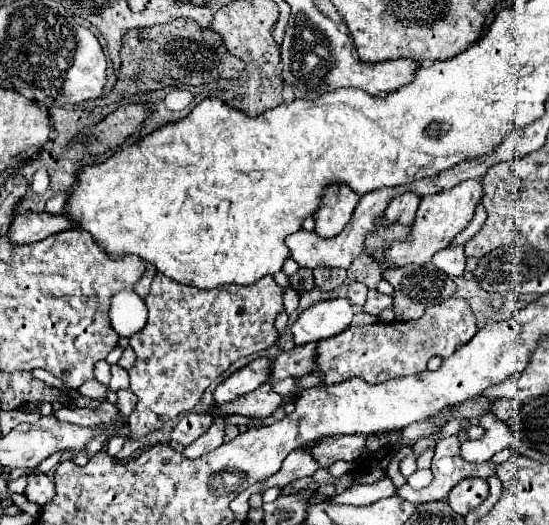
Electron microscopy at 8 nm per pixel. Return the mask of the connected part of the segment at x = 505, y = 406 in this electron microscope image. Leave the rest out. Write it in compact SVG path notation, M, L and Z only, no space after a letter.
M499 399L492 405L491 411L500 420L506 422L510 418L511 404L507 399Z

